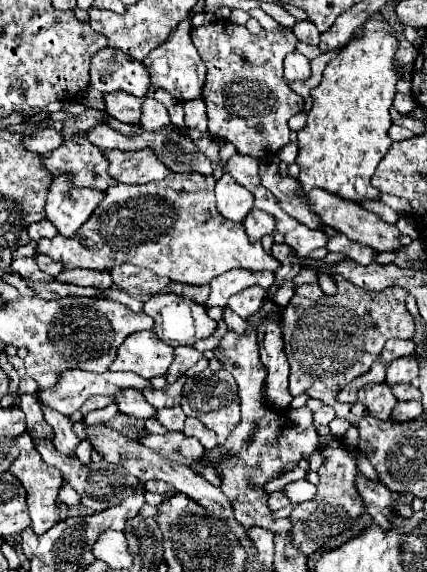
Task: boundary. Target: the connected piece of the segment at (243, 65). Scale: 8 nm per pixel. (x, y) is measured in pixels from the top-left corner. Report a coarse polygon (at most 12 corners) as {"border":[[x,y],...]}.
{"border":[[191,31],[209,133],[269,159],[303,99],[283,79],[295,33]]}

